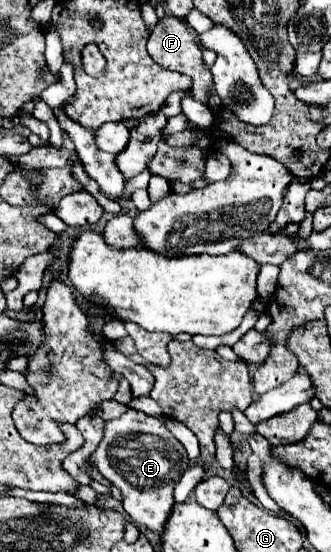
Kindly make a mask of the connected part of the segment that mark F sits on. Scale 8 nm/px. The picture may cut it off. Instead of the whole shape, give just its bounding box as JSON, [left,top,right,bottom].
[148,17,214,103]

